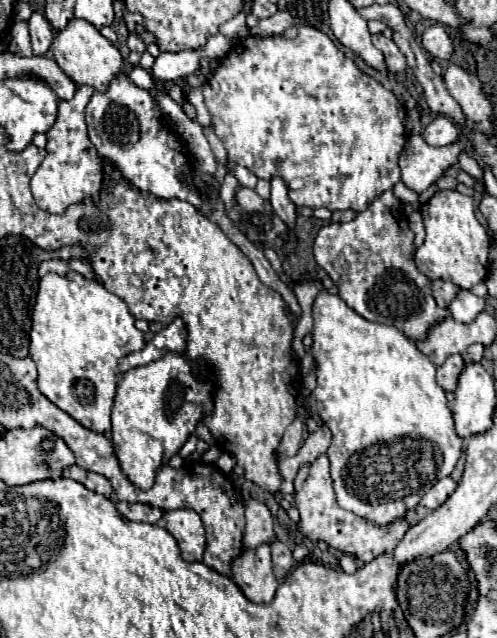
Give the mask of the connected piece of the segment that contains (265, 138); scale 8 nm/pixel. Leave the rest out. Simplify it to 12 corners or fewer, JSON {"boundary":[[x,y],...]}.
{"boundary":[[314,26],[238,40],[204,88],[228,158],[366,210],[398,98]]}

